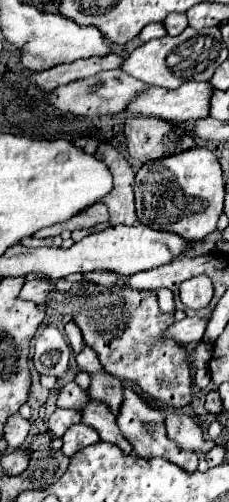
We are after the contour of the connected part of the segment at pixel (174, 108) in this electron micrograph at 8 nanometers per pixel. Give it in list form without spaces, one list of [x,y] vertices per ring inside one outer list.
[[[189,81],[179,89],[151,87],[137,93],[127,105],[129,113],[153,115],[163,121],[197,121],[201,115],[209,117],[209,97],[213,87],[209,83]]]

